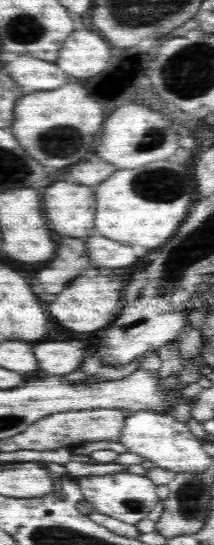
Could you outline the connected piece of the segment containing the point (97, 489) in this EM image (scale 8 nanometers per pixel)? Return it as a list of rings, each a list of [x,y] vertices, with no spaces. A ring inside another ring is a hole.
[[[121,470],[115,474],[87,476],[78,479],[82,494],[85,500],[92,506],[92,512],[99,512],[111,518],[117,518],[121,522],[136,525],[138,522],[147,519],[147,514],[158,502],[155,488],[157,485],[145,475],[137,475],[128,470]]]

